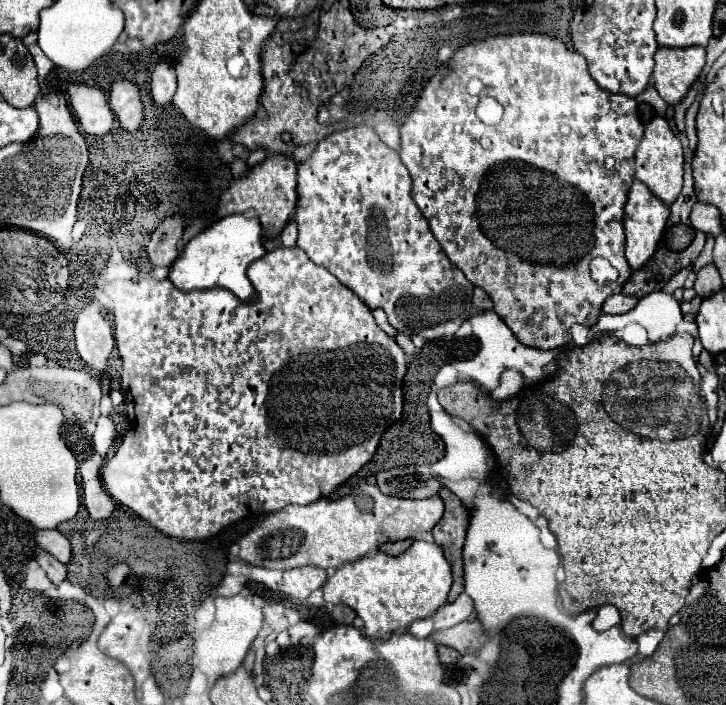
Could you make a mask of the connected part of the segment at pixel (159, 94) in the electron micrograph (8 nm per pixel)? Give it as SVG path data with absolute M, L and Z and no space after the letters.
M166 62L158 63L151 72L151 96L157 104L169 104L177 89L175 69Z

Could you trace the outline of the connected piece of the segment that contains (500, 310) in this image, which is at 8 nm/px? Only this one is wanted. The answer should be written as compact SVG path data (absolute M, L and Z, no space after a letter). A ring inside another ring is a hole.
M517 32L507 35L491 36L483 42L469 44L459 48L453 58L443 64L437 74L429 80L419 96L413 112L407 122L400 127L401 160L407 166L413 178L413 200L419 206L421 214L429 222L429 230L435 240L441 244L447 258L457 264L467 280L479 288L483 288L493 304L495 312L505 320L505 324L513 330L513 334L527 346L535 346L541 350L561 348L571 342L571 326L595 326L601 314L603 302L617 292L631 276L631 268L625 260L625 234L623 234L623 208L629 194L629 184L635 178L635 150L641 142L645 125L637 116L637 101L623 94L609 94L597 86L597 82L589 76L585 58L577 52L567 50L567 46L551 36L540 33ZM601 256L617 268L619 278L611 286L599 286L589 278L589 262L591 258Z

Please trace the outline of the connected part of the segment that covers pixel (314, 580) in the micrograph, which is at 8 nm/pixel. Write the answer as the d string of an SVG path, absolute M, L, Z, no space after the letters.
M303 566L295 570L285 570L283 578L279 582L279 592L283 592L293 602L303 602L309 598L309 594L317 588L321 588L327 580L327 574L323 568L317 566Z

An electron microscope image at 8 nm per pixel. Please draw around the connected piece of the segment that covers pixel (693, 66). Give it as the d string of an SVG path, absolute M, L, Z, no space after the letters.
M657 48L653 84L667 104L679 104L705 66L705 48Z

